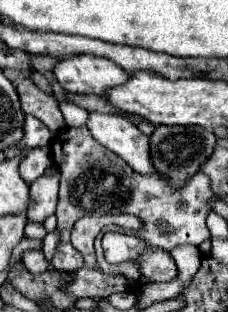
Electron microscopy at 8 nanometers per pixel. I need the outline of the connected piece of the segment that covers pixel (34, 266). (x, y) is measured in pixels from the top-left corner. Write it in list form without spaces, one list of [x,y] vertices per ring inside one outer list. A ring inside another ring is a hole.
[[[26,252],[22,256],[22,262],[28,268],[28,272],[32,272],[32,274],[44,274],[48,270],[48,266],[50,266],[42,252]]]

